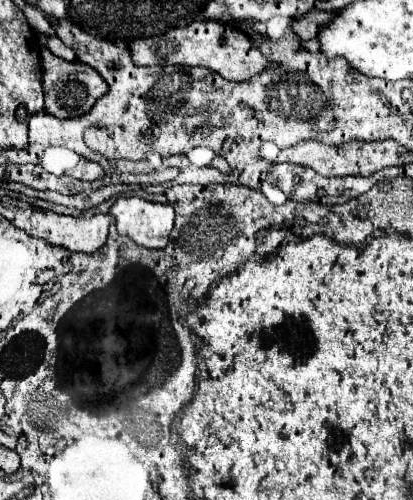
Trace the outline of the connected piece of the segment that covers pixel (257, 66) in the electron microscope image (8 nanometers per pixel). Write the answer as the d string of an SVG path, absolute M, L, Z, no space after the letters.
M193 22L185 28L175 28L165 34L165 40L173 42L173 48L161 48L151 44L149 38L135 38L133 44L129 42L131 58L137 66L153 66L153 64L187 64L187 66L205 66L219 72L227 80L245 80L253 74L261 72L267 66L267 60L261 52L253 46L253 42L223 22Z

